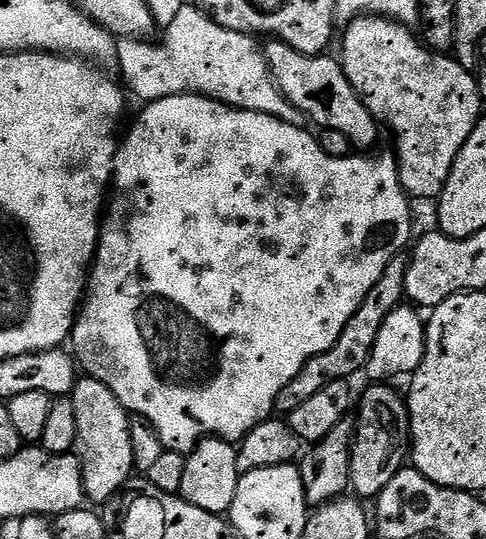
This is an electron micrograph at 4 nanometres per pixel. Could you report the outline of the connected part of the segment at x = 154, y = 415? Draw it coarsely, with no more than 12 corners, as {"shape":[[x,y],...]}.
{"shape":[[201,94],[117,147],[71,350],[237,444],[414,237],[392,153]]}

